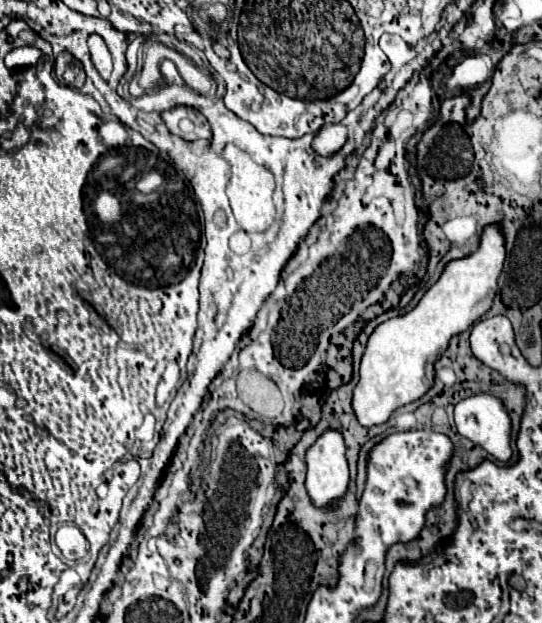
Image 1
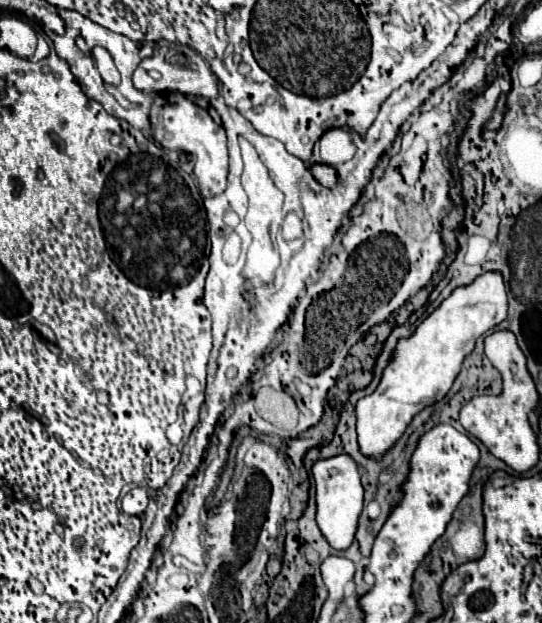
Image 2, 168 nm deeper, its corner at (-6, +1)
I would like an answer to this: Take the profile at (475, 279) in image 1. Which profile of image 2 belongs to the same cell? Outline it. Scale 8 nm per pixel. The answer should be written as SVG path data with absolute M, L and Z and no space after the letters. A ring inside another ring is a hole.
M485 273L471 285L455 289L409 339L401 339L397 343L395 359L383 371L377 391L357 403L357 437L361 453L379 461L401 439L417 413L449 393L461 371L463 359L473 351L475 341L505 319L507 293L501 273Z

